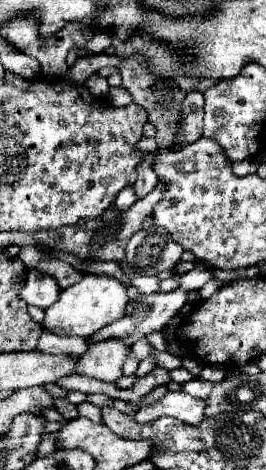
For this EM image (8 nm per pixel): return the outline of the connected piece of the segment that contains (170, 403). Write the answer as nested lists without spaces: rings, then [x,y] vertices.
[[[168,391],[162,401],[134,413],[136,423],[150,423],[160,417],[174,417],[186,425],[198,425],[204,419],[206,403],[184,391]]]

